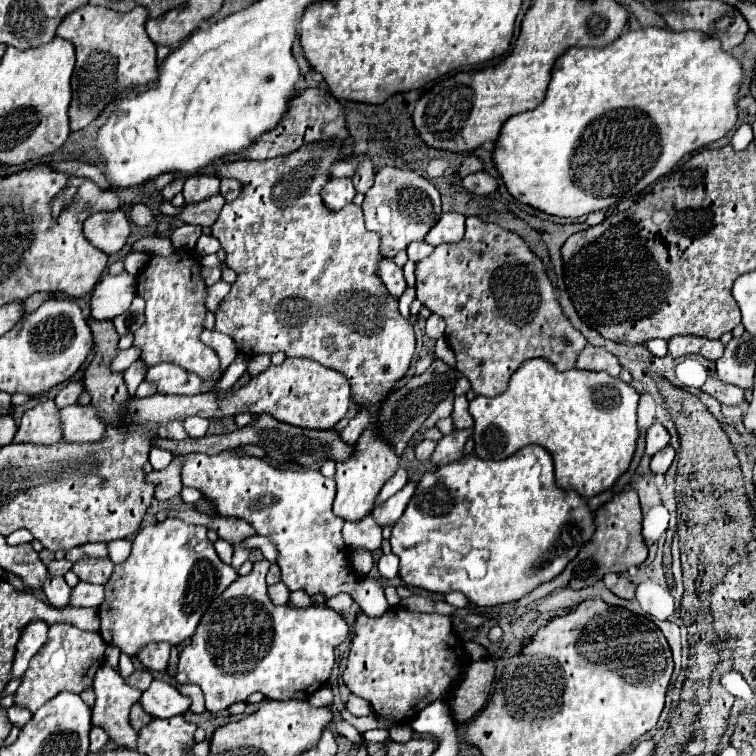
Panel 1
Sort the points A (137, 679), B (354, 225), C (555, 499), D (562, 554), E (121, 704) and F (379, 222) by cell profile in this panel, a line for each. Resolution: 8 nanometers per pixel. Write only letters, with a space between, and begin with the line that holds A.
A
B
C D
E
F

